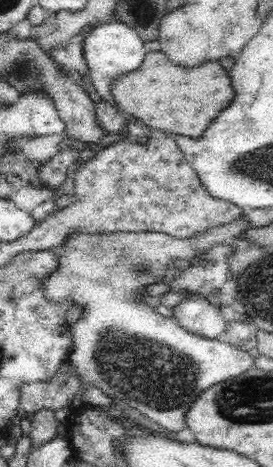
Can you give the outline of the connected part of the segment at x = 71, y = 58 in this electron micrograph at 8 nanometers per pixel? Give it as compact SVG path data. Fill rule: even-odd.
M91 23L83 27L82 31L71 38L66 47L54 47L50 50L51 60L54 60L55 64L66 71L69 76L71 71L84 72L84 75L87 75L88 68L84 61L84 55L82 55L82 42L94 25L96 24Z

